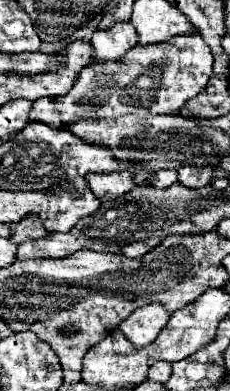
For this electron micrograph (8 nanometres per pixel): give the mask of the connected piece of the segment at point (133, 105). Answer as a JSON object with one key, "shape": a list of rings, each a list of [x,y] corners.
{"shape":[[[198,31],[188,33],[184,37],[172,37],[172,41],[166,41],[166,43],[136,45],[118,61],[86,65],[80,71],[78,83],[74,83],[74,87],[64,97],[46,97],[46,99],[36,101],[30,113],[30,121],[42,121],[42,123],[48,123],[50,127],[60,129],[76,119],[118,117],[118,115],[128,115],[128,113],[136,117],[152,117],[158,113],[178,113],[188,99],[204,91],[204,85],[208,85],[212,77],[212,63],[214,63],[212,53]]]}

